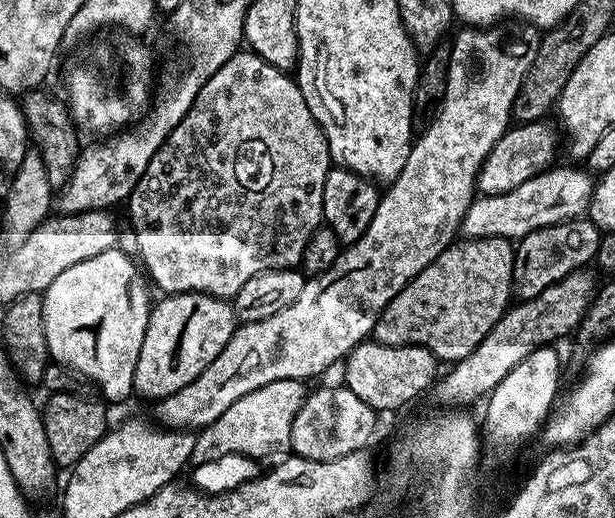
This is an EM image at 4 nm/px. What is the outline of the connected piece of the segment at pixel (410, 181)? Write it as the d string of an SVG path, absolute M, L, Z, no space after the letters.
M517 19L489 27L462 27L458 38L450 45L448 83L440 111L434 116L434 122L417 134L410 146L408 163L404 163L404 171L400 171L398 178L389 182L387 189L390 190L387 193L385 190L379 196L376 215L372 215L368 231L364 231L364 235L360 235L360 239L351 245L345 246L328 271L319 277L309 278L296 303L284 307L284 311L276 311L276 315L260 323L239 324L224 351L220 351L220 355L216 355L216 359L212 359L212 363L208 363L208 367L204 367L204 371L200 371L200 375L188 383L188 387L180 387L176 395L163 397L157 402L157 424L168 429L201 431L204 426L220 419L220 415L224 415L224 411L228 411L236 399L244 399L248 391L256 391L280 379L305 382L306 377L318 377L337 361L339 364L359 343L367 340L373 334L374 325L384 307L388 307L390 300L417 273L431 265L461 230L464 215L476 200L478 169L488 151L492 151L506 130L511 128L516 95L522 89L528 67L532 67L532 59L536 59L541 42L542 33L537 25L528 25Z

